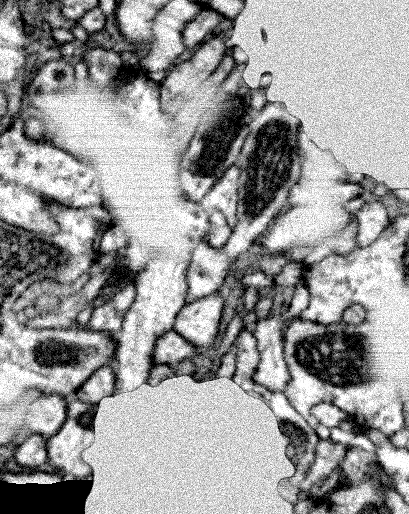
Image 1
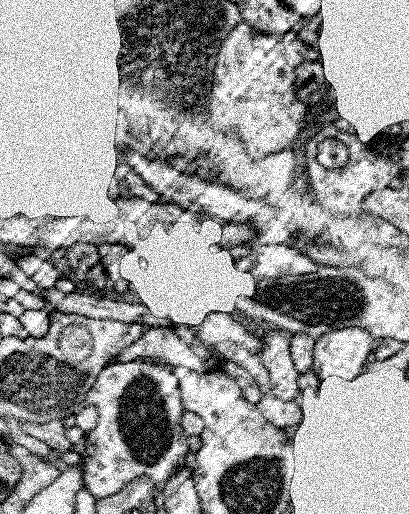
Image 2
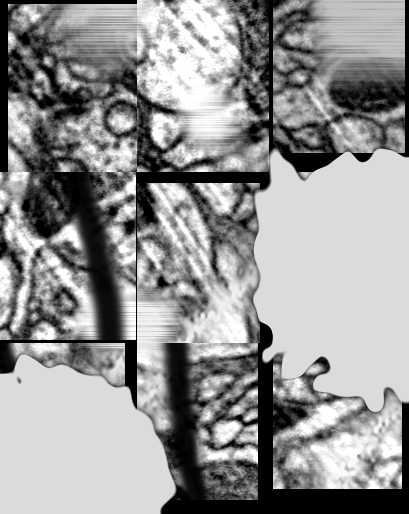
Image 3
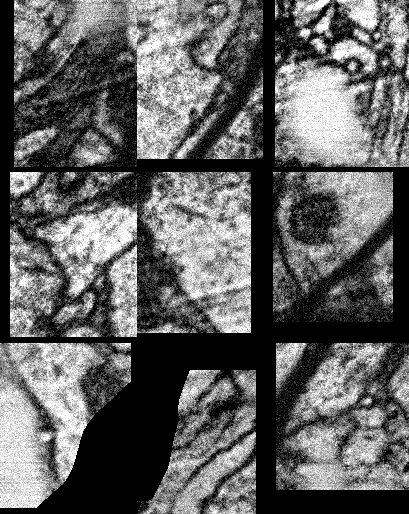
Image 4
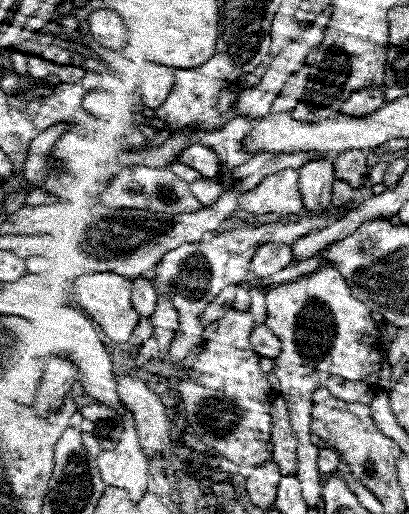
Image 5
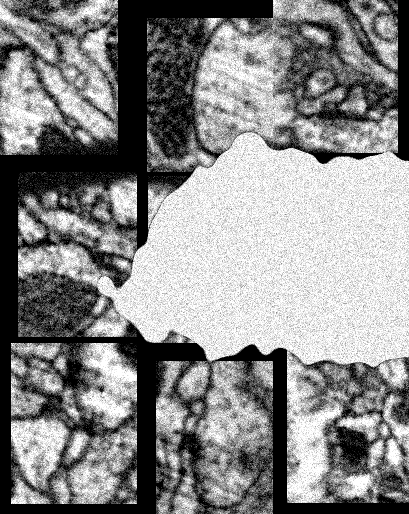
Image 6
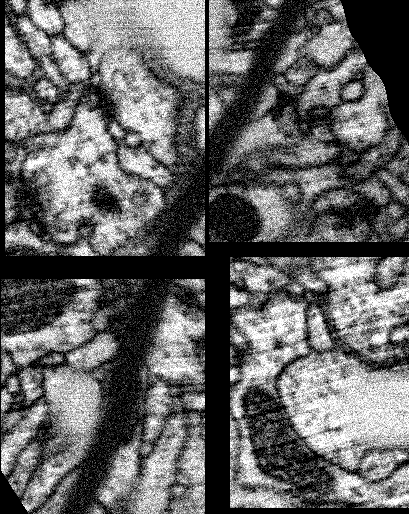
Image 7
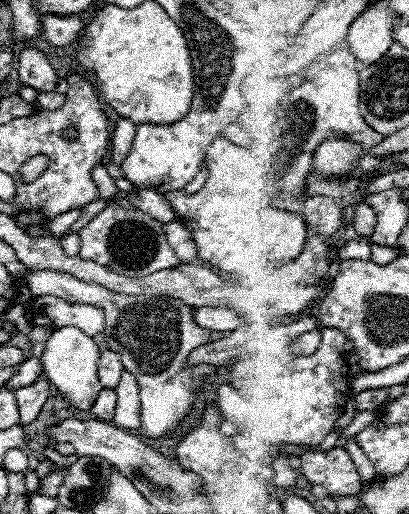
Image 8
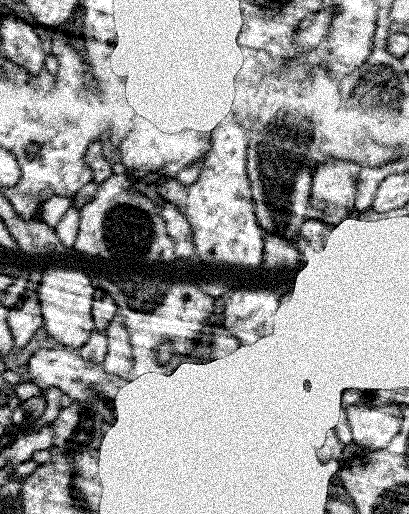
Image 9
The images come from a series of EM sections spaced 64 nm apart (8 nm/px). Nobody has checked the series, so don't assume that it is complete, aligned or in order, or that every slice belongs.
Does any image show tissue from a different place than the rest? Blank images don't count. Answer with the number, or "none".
4

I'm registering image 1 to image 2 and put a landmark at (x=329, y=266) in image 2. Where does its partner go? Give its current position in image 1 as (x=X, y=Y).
(x=240, y=145)

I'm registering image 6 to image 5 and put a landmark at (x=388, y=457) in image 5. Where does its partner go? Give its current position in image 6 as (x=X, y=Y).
(x=75, y=488)

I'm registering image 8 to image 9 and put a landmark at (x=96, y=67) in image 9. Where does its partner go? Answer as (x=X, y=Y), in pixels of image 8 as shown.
(x=109, y=87)

